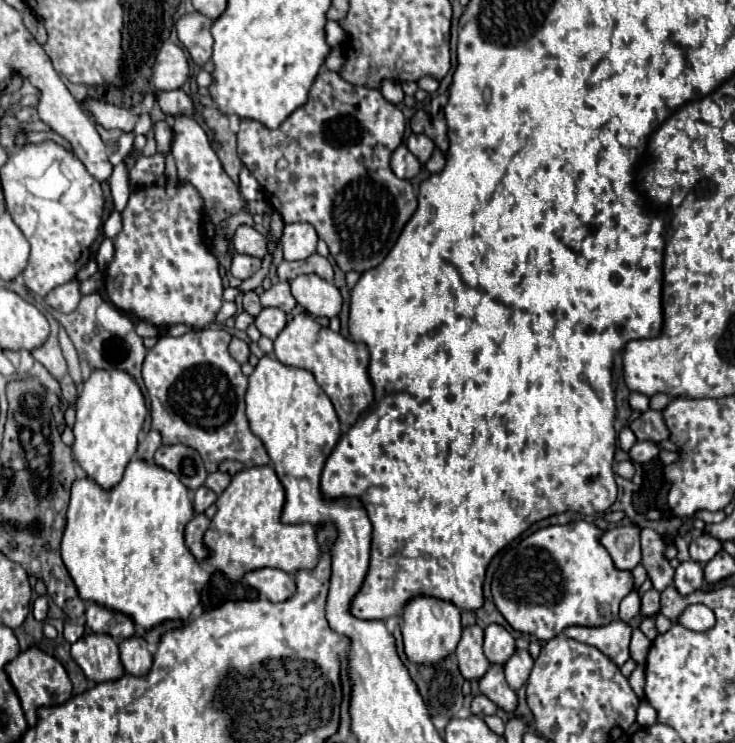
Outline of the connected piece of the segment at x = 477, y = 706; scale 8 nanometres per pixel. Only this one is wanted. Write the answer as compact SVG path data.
M477 695L473 699L473 703L471 703L471 713L479 715L479 717L483 717L483 715L495 715L495 711L497 711L497 705L491 699L487 699L485 695Z

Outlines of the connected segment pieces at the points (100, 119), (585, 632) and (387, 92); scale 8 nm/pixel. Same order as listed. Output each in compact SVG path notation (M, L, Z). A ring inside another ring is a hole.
M85 97L81 103L83 103L85 111L91 115L91 119L95 123L103 125L105 129L119 129L123 133L131 133L137 119L139 119L139 115L135 115L133 111L123 109L123 107L115 107L111 103L99 101L99 99Z
M613 621L611 625L603 625L603 627L569 627L563 633L569 639L597 647L617 667L621 667L629 659L631 627L627 623Z
M383 81L381 93L383 93L383 97L385 97L387 101L391 101L391 103L395 103L395 105L403 101L403 89L401 89L401 85L399 85L397 81Z

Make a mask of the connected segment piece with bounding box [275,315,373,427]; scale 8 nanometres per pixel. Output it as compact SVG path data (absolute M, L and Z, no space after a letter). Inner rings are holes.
M295 315L275 339L275 357L287 367L307 369L315 375L319 387L331 399L337 417L351 427L357 417L373 403L373 385L367 373L369 349L363 343L353 343L329 327L319 327L309 315Z

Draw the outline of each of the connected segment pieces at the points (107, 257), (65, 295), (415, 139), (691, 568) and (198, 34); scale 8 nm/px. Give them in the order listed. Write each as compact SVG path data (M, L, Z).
M105 239L99 247L99 251L97 251L97 257L95 257L95 261L99 265L99 271L105 271L107 265L111 263L111 259L113 259L113 241Z
M69 281L67 285L59 285L51 293L47 293L47 297L45 297L47 305L51 305L53 309L63 311L63 313L75 311L77 305L79 305L79 301L81 301L79 281Z
M411 133L411 135L407 137L407 147L409 147L409 151L411 151L421 163L425 163L425 161L431 157L431 153L433 153L435 143L433 143L427 135L415 135L415 133Z
M685 561L675 569L675 581L673 581L675 589L679 589L679 593L687 595L693 593L695 589L703 589L703 567L695 561Z
M199 11L185 13L177 19L177 39L187 47L191 59L201 65L203 61L211 59L213 49L213 37L211 37L211 19Z

